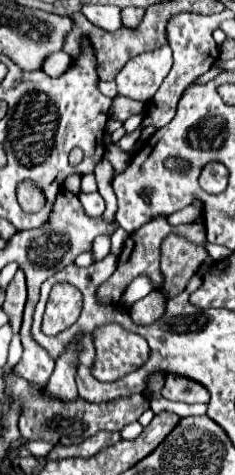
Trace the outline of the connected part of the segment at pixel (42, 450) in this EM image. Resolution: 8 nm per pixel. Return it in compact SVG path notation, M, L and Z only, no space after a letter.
M29 442L25 448L29 448L35 456L47 456L55 446L53 444L49 444L49 442Z

